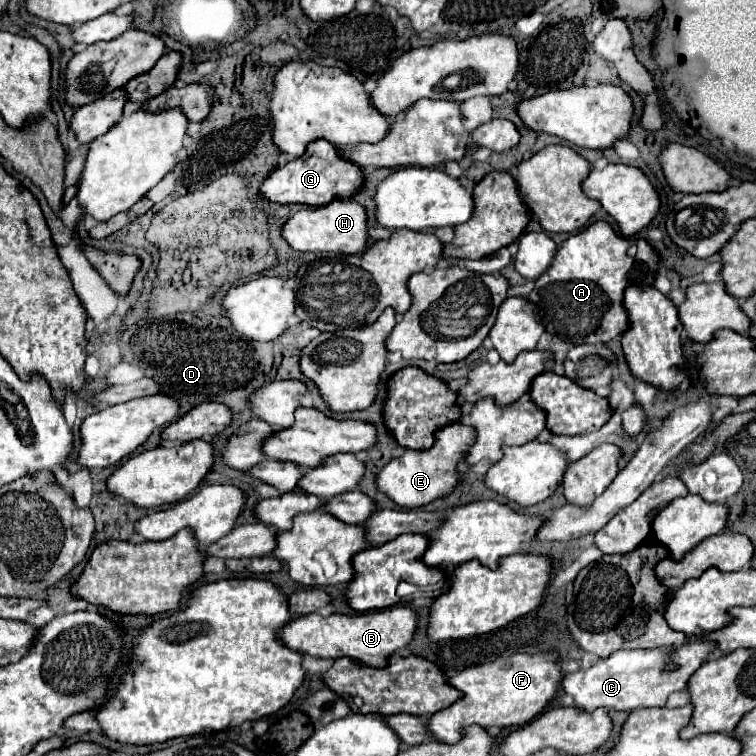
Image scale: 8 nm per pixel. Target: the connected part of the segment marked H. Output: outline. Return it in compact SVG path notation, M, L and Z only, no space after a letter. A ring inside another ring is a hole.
M333 200L327 206L299 210L283 226L283 238L297 252L335 252L335 254L365 252L369 240L367 208L357 204L355 200Z

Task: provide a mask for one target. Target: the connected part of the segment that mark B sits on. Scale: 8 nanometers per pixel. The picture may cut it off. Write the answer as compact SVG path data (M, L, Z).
M393 606L365 614L331 614L331 616L307 614L291 620L291 624L287 624L279 632L279 636L291 650L299 650L309 656L317 658L349 656L367 666L383 668L387 666L387 658L393 652L407 648L411 644L417 632L417 620L419 620L417 612L409 606Z

